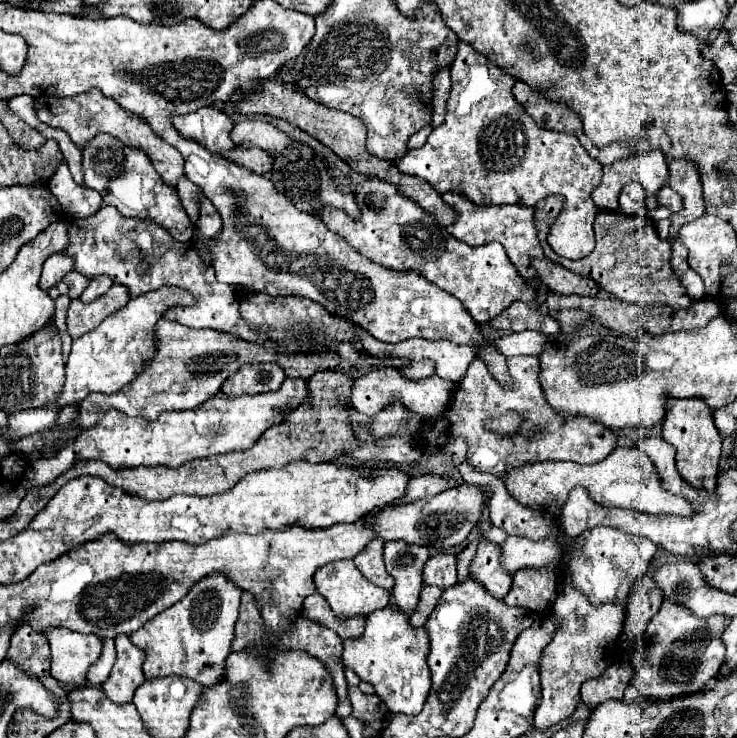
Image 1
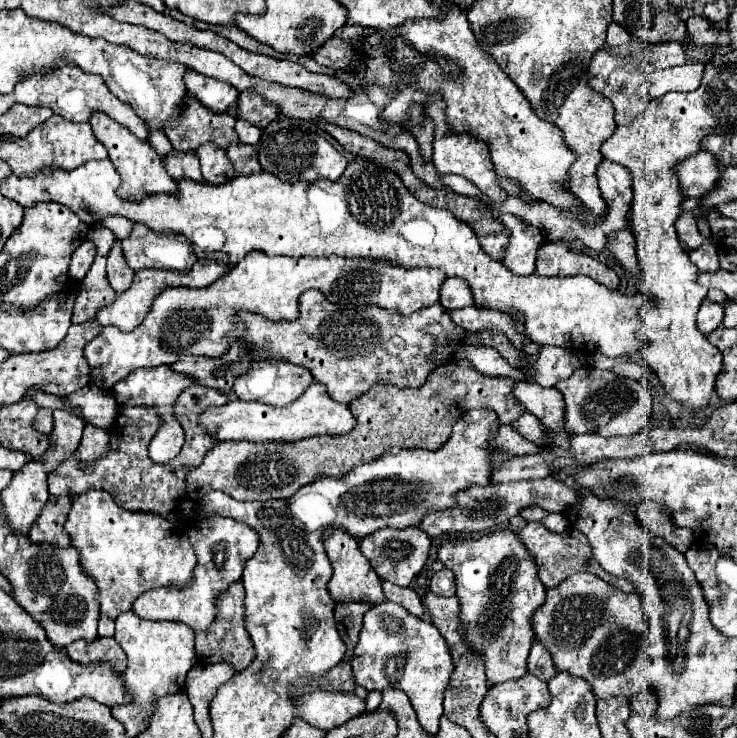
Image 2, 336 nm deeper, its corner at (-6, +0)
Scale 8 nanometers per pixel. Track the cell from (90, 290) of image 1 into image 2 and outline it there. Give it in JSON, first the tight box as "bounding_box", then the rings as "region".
{"bounding_box":[107,240,135,294],"region":[[[115,240],[113,248],[109,252],[109,258],[107,258],[107,278],[109,278],[111,288],[115,288],[117,294],[125,292],[131,286],[133,276],[135,276],[135,270],[131,270],[127,266],[121,244],[119,244],[119,240]]]}

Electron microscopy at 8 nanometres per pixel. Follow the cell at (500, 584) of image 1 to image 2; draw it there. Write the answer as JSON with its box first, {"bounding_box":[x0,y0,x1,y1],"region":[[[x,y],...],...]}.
{"bounding_box":[519,522,635,592],"region":[[[529,522],[521,532],[519,532],[523,544],[527,546],[527,550],[531,552],[531,556],[535,558],[537,566],[539,566],[539,578],[541,582],[545,584],[545,588],[555,588],[559,586],[563,580],[567,580],[569,576],[577,574],[577,572],[591,572],[591,574],[597,574],[599,578],[603,578],[607,584],[623,590],[623,592],[635,592],[633,584],[629,580],[621,580],[621,578],[615,578],[611,574],[607,574],[599,562],[593,558],[593,552],[591,552],[591,546],[589,546],[589,540],[577,530],[577,528],[565,528],[565,532],[561,534],[555,534],[555,532],[549,532],[541,522]]]}

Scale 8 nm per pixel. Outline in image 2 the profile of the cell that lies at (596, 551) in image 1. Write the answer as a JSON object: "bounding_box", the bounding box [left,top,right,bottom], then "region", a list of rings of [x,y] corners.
{"bounding_box":[531,572,647,700],"region":[[[577,572],[555,588],[547,588],[545,604],[535,610],[531,616],[531,626],[535,630],[535,640],[539,640],[553,658],[553,664],[559,672],[583,678],[597,700],[607,700],[611,696],[633,698],[643,692],[647,660],[643,652],[645,636],[645,612],[641,606],[639,594],[625,594],[615,586],[609,586],[601,578],[589,572]]]}

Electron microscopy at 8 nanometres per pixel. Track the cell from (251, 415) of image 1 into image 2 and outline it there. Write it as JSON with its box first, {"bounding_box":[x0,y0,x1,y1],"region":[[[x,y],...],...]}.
{"bounding_box":[201,382,355,442],"region":[[[315,382],[307,392],[287,406],[271,406],[261,402],[233,400],[225,406],[209,408],[201,414],[203,428],[219,442],[225,440],[249,440],[249,442],[297,442],[317,434],[347,434],[355,428],[355,416],[347,404],[335,402],[323,384]]]}

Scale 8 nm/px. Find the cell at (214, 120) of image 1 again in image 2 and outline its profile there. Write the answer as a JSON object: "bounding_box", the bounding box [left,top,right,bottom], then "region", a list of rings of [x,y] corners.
{"bounding_box":[183,70,239,112],"region":[[[187,70],[183,74],[185,86],[187,90],[201,100],[207,108],[211,108],[213,112],[223,112],[229,106],[235,104],[239,92],[233,88],[233,84],[227,84],[223,80],[215,80],[203,74],[197,74],[195,70]]]}

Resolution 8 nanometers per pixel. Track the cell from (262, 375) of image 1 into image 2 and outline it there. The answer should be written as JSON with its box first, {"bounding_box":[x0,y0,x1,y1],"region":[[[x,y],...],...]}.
{"bounding_box":[233,358,313,406],"region":[[[255,358],[251,360],[249,370],[239,376],[233,384],[233,390],[239,400],[257,400],[263,404],[273,404],[273,406],[287,406],[293,400],[297,400],[309,386],[313,384],[313,376],[307,372],[303,366],[295,366],[283,358]]]}

